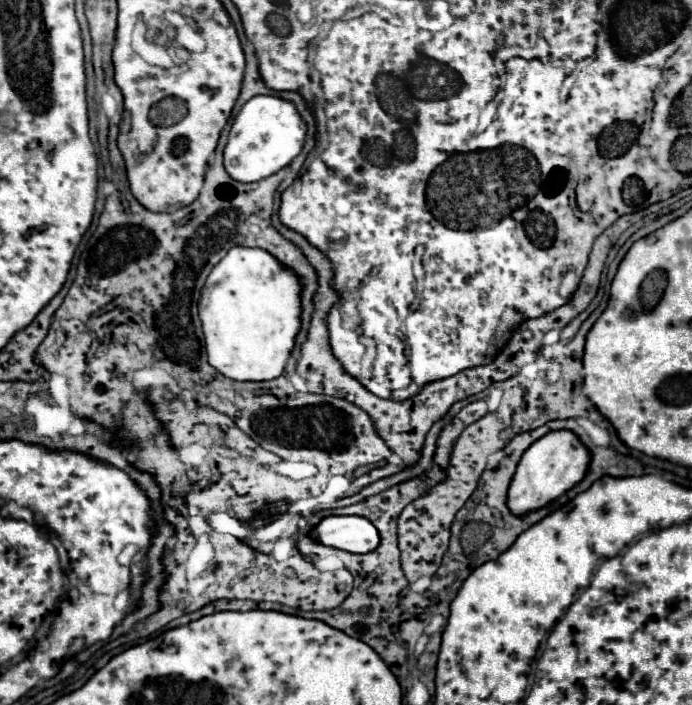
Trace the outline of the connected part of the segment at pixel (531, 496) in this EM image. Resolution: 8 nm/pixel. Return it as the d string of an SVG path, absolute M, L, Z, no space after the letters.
M570 430L548 432L526 450L526 456L522 456L522 464L518 464L518 472L514 474L514 480L508 488L506 506L510 508L510 512L514 512L514 516L524 516L546 506L548 502L568 492L574 484L578 484L584 478L588 464L590 452L576 434L572 434Z

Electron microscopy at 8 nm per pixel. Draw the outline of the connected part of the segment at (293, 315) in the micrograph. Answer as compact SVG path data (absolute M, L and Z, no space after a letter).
M234 246L212 268L198 302L202 330L206 338L208 362L226 378L232 380L274 380L284 372L284 366L294 348L294 338L300 330L300 280L292 270L282 266L262 248Z

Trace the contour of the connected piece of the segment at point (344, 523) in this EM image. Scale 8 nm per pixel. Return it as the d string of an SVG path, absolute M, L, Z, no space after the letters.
M328 516L312 532L312 538L324 546L356 554L374 552L380 544L378 530L362 516Z

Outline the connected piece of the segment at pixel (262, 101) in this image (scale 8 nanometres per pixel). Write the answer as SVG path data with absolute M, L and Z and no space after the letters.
M254 96L234 118L228 144L224 148L224 168L238 182L256 182L268 178L280 168L288 166L300 154L304 138L306 124L292 102L276 96Z

